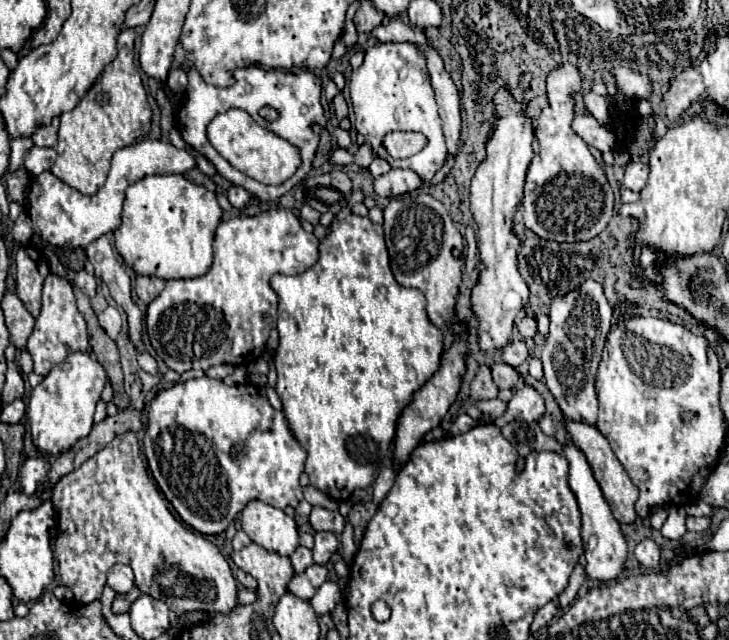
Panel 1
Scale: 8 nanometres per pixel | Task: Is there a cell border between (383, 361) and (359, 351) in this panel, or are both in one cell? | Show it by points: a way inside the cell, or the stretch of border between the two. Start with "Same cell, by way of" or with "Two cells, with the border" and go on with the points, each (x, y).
Same cell, by way of (354, 359)

